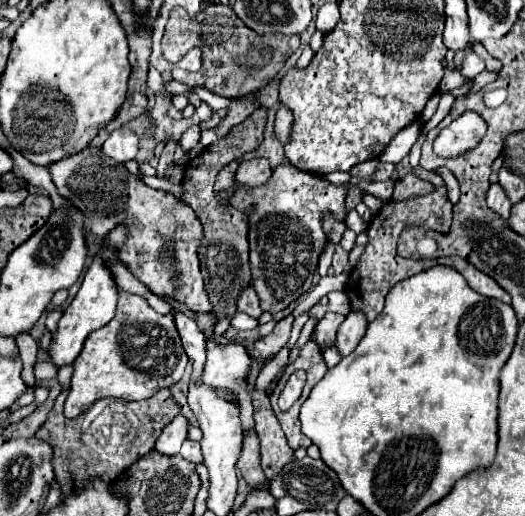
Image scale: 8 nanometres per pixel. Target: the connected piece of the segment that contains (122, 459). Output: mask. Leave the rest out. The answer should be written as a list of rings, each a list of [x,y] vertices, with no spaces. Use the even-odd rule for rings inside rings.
[[[163,387],[145,401],[129,403],[113,397],[99,399],[77,419],[63,417],[63,401],[65,395],[61,393],[55,399],[51,413],[47,415],[47,421],[35,433],[37,439],[43,439],[53,447],[51,465],[55,469],[57,481],[61,483],[63,497],[79,493],[85,479],[103,477],[111,481],[125,473],[139,457],[153,449],[163,427],[169,425],[180,412],[169,387]]]

